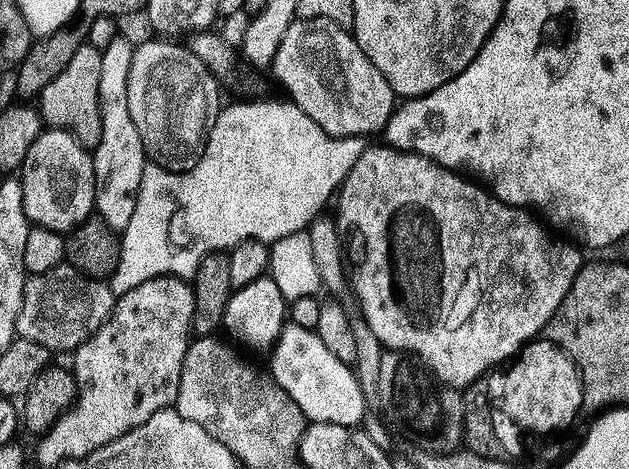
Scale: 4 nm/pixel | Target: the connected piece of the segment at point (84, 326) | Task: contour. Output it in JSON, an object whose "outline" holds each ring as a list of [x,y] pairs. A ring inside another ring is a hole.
{"outline":[[[64,264],[26,281],[17,335],[44,346],[54,354],[75,352],[110,319],[117,306],[117,299],[106,281],[88,279],[72,266]]]}

